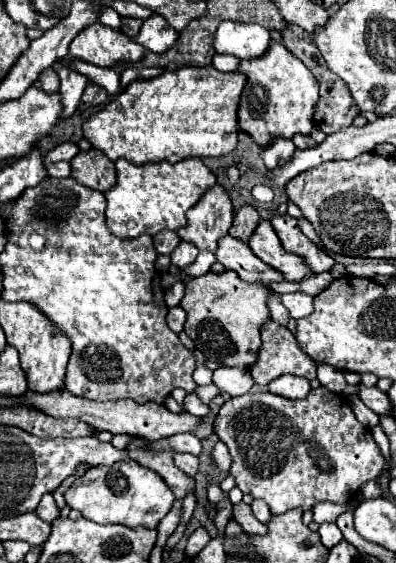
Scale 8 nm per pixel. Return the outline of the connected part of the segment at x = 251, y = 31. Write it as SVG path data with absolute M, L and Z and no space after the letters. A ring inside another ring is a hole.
M223 21L215 35L217 53L229 53L239 59L257 59L265 55L269 45L269 31L261 25L239 25L233 21Z

